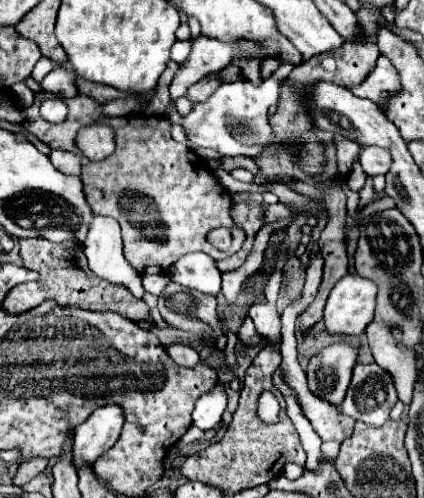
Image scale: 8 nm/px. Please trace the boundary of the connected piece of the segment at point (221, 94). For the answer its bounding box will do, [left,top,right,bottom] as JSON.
[182,63,294,155]

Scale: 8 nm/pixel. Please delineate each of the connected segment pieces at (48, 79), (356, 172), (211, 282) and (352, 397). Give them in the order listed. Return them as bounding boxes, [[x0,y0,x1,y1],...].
[[42,67,78,99],[346,163,366,191],[168,253,220,295],[342,363,398,427]]

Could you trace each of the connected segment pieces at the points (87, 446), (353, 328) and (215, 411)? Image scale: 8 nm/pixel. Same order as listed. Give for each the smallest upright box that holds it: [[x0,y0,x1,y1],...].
[[74,405,124,465],[324,273,376,335],[192,381,228,431]]

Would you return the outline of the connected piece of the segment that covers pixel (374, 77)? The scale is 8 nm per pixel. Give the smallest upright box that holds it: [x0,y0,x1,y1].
[352,55,402,103]

